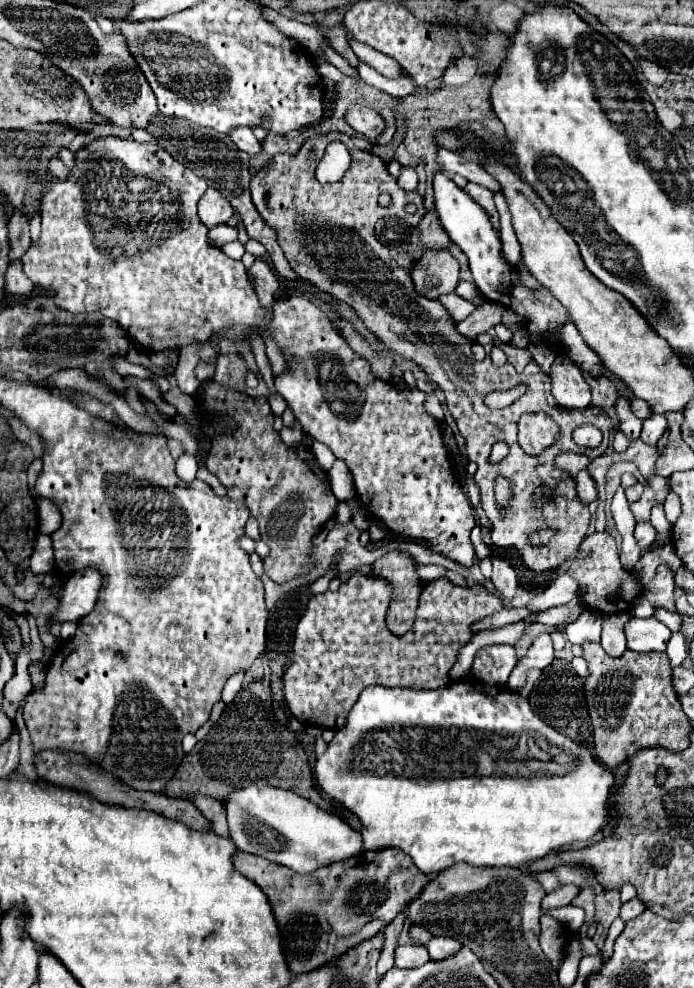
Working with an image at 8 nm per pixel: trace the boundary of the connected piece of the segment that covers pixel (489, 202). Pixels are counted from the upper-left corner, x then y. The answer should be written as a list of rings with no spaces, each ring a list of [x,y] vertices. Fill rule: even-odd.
[[[466,184],[464,192],[468,196],[472,196],[472,200],[476,204],[480,204],[488,214],[490,214],[490,222],[494,226],[496,232],[500,232],[500,216],[498,216],[498,210],[496,210],[496,204],[494,204],[494,194],[490,190],[486,190],[484,186],[478,186],[478,184]]]

